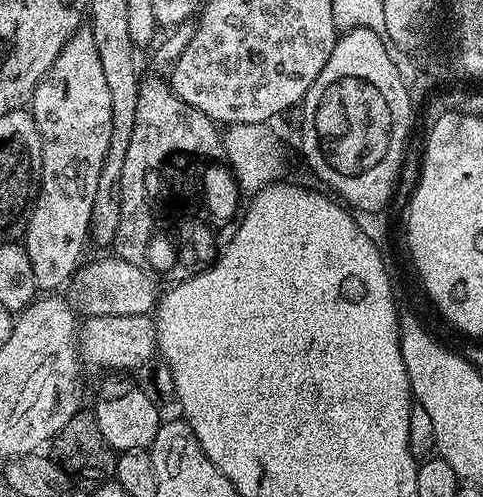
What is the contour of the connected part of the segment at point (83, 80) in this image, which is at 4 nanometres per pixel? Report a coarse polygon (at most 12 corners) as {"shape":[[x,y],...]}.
{"shape":[[90,28],[32,93],[42,139],[22,244],[37,290],[90,241],[112,134]]}

